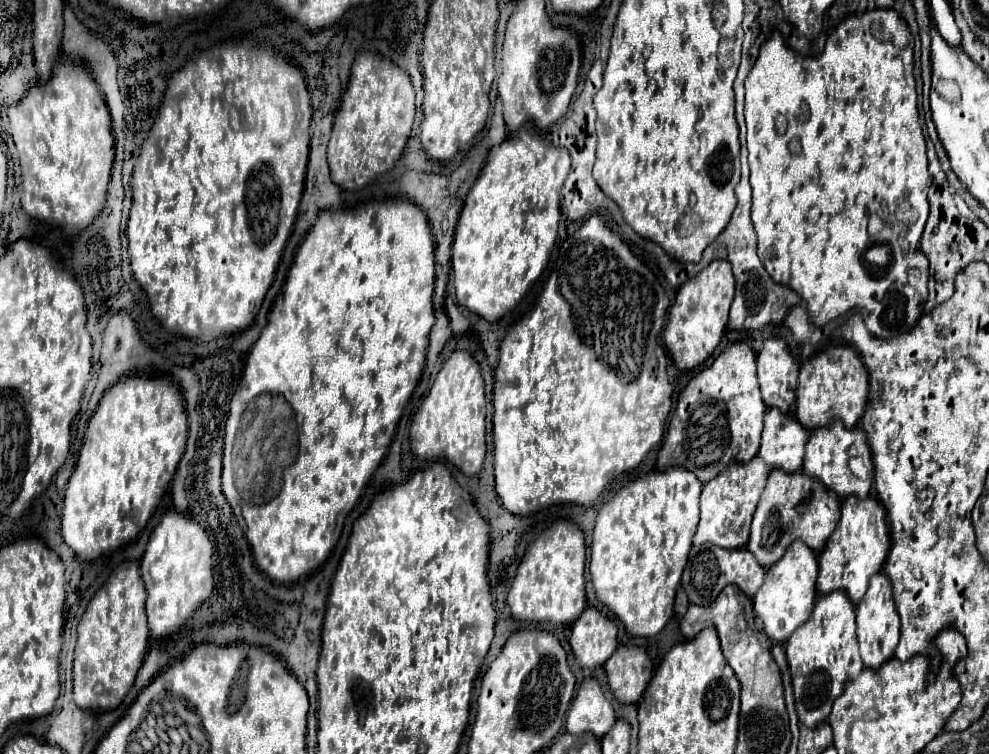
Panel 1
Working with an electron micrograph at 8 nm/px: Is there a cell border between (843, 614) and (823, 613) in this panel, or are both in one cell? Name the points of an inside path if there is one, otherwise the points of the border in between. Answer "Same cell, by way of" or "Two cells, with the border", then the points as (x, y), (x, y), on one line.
Same cell, by way of (839, 608), (822, 607)

